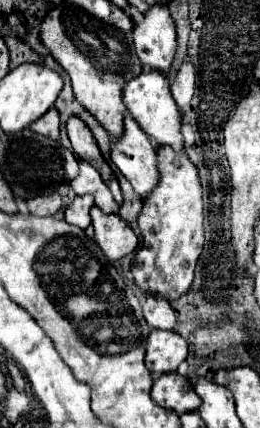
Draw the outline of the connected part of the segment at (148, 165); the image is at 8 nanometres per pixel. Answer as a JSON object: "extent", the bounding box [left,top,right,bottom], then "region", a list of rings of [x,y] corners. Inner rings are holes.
{"extent":[110,113,158,199],"region":[[[130,113],[124,117],[124,133],[110,137],[110,159],[142,199],[158,183],[154,145]]]}

